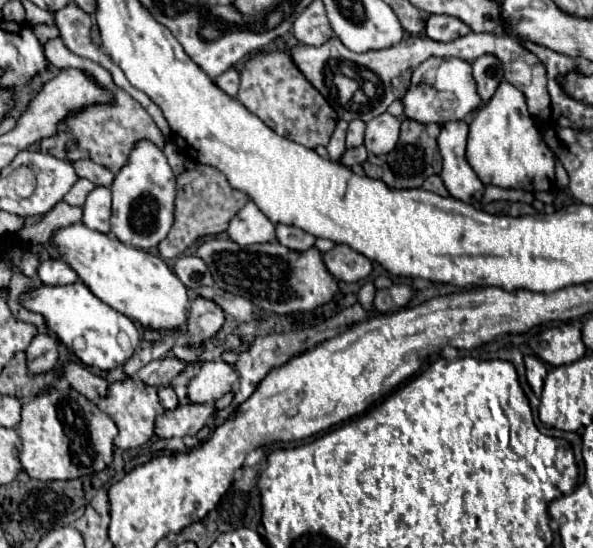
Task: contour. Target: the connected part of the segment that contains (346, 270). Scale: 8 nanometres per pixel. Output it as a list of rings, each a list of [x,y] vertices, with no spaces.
[[[335,245],[323,255],[327,269],[345,283],[361,281],[373,271],[373,261],[365,255],[353,251],[349,245]]]

